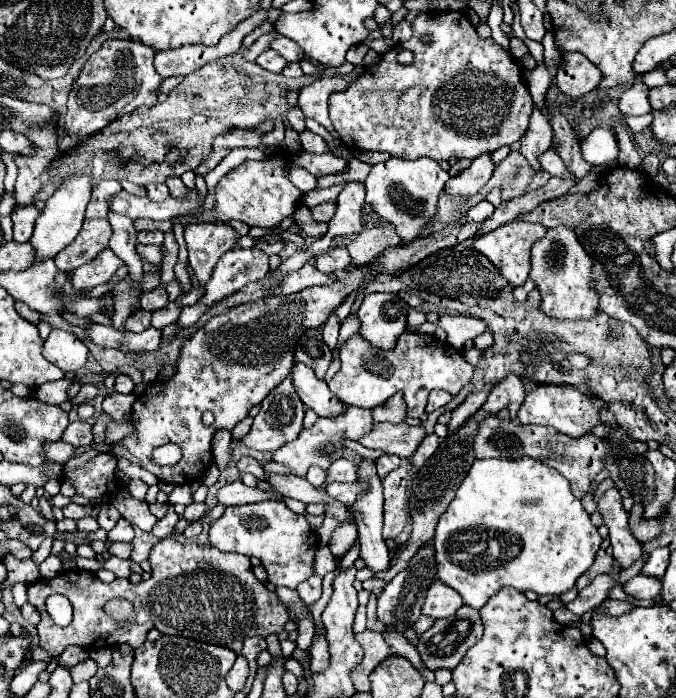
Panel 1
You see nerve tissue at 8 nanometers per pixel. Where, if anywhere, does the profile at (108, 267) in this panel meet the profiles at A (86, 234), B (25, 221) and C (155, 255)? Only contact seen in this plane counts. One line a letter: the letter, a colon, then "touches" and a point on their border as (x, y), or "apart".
A: touches (89, 261)
B: apart
C: apart

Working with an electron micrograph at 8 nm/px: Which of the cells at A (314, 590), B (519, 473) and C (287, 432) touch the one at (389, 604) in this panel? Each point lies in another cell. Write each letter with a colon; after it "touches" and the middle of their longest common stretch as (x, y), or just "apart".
A: apart
B: touches (434, 559)
C: apart

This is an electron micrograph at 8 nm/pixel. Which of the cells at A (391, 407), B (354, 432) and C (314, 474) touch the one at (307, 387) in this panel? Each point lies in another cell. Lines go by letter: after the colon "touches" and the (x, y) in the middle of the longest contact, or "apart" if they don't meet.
A: apart
B: touches (335, 415)
C: apart

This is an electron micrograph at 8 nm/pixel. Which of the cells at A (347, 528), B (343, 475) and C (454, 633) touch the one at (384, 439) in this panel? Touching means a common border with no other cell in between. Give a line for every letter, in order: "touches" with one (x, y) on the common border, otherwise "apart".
A: apart
B: apart
C: apart

